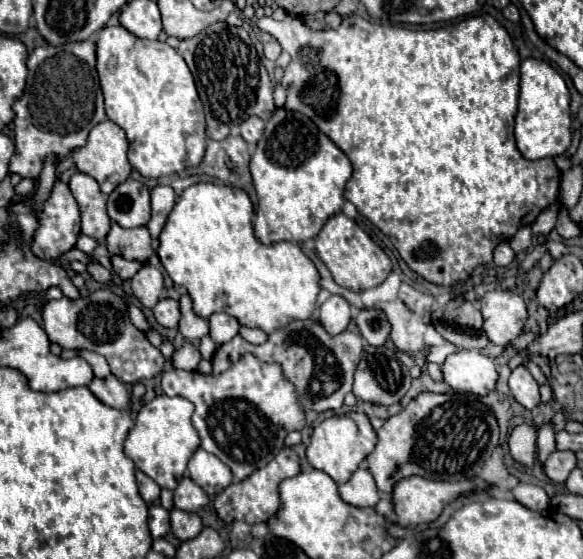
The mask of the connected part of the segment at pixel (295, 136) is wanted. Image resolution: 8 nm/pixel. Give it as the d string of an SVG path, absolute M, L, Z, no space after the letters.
M277 108L277 112L265 126L263 138L257 142L255 154L251 156L251 176L259 198L259 212L253 222L257 240L265 246L281 240L305 242L319 234L327 218L341 212L345 202L343 190L347 180L351 178L351 162L307 116Z

